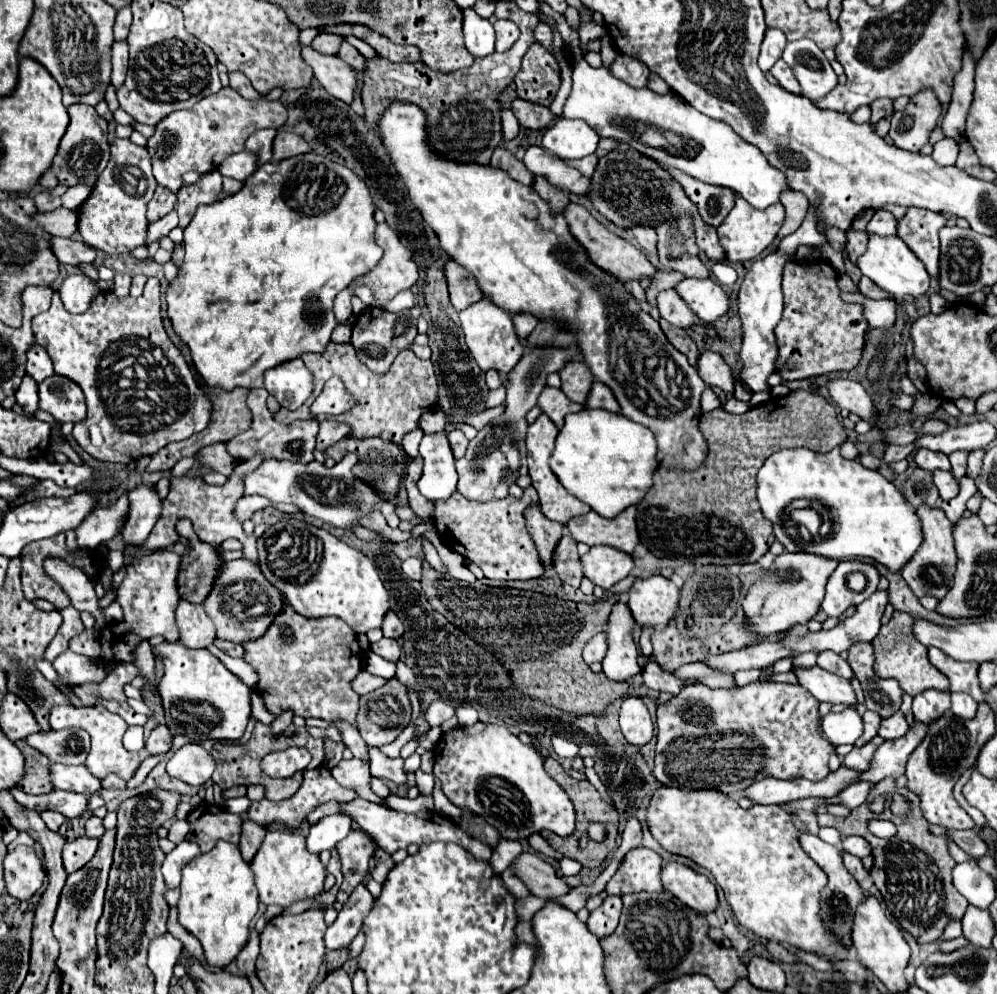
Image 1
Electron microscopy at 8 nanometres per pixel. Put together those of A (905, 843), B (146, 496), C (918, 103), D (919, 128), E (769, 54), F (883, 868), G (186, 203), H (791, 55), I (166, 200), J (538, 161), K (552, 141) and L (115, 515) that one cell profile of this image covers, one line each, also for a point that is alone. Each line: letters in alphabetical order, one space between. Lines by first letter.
A F
B
C D
E
G
H
I
J
K
L

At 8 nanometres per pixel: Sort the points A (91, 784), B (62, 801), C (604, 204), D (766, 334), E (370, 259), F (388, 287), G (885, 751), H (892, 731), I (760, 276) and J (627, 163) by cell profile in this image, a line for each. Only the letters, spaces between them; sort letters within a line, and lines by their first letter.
A
B
C J
D I
E
F
G
H

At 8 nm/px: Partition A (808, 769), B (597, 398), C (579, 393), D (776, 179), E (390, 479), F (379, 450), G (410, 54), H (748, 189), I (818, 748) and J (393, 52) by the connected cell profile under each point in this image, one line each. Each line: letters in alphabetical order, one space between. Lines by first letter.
A I
B
C
D H
E F
G J

